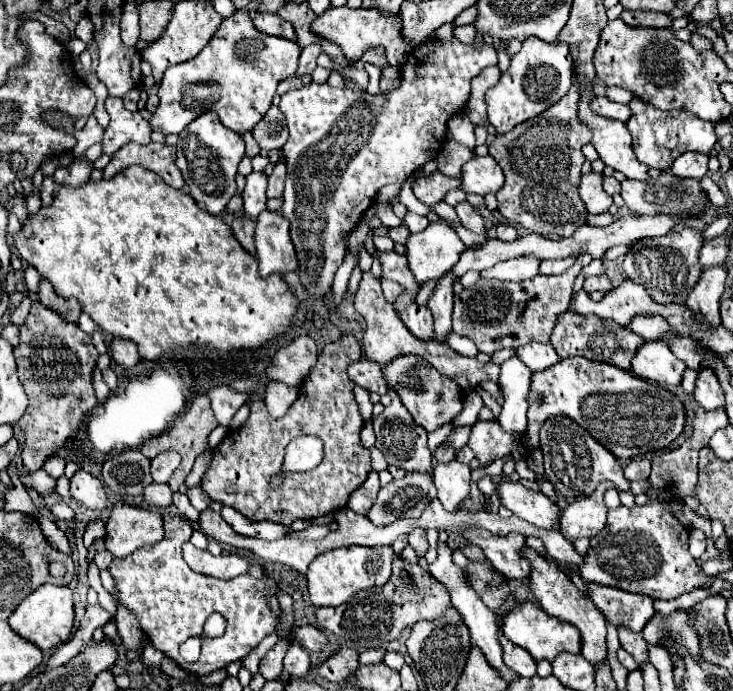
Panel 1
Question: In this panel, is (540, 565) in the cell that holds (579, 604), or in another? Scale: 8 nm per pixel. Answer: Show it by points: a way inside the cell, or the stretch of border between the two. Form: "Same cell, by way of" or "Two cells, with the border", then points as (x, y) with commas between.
Same cell, by way of (565, 606), (544, 594), (545, 576)

